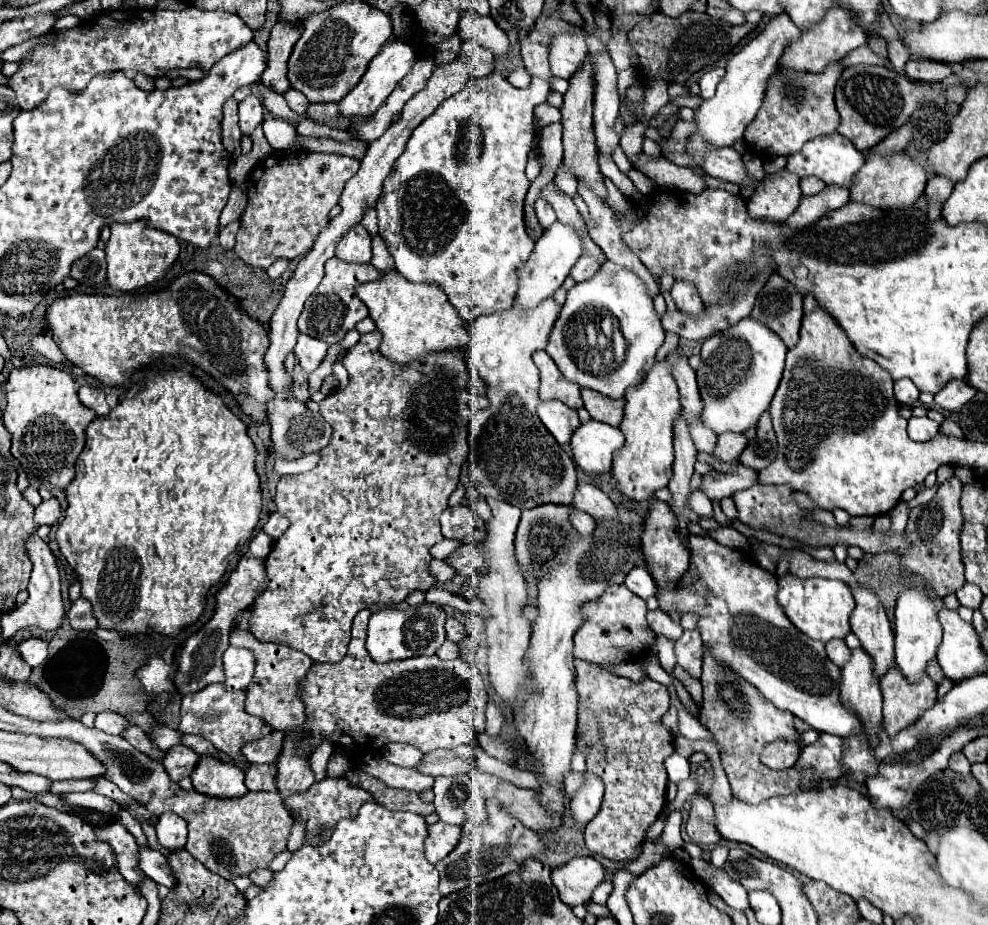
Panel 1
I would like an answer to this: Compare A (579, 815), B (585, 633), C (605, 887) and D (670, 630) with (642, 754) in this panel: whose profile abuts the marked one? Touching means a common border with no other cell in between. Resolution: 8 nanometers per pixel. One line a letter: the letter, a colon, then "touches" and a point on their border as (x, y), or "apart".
A: touches (602, 795)
B: touches (587, 661)
C: apart
D: apart

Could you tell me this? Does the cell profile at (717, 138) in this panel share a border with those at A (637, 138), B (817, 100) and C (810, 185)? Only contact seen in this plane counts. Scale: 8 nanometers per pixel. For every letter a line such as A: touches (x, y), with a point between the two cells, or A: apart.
A: apart
B: touches (763, 97)
C: apart

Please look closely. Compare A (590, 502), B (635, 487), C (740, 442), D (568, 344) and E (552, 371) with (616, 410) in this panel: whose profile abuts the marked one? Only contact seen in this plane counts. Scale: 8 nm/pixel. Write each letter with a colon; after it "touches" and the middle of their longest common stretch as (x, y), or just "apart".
A: apart
B: touches (623, 411)
C: apart
D: touches (601, 393)
E: touches (581, 396)

